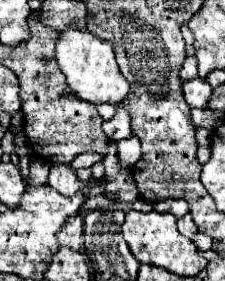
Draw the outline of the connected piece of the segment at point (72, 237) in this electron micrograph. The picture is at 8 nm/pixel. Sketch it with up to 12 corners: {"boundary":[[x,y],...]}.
{"boundary":[[81,216],[67,218],[57,234],[59,244],[83,246]]}

